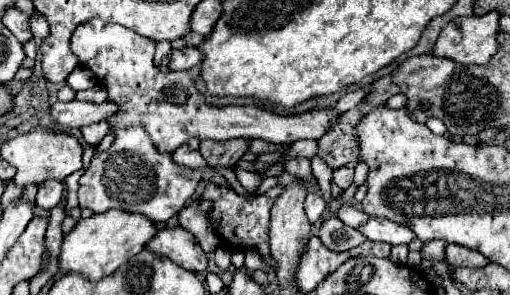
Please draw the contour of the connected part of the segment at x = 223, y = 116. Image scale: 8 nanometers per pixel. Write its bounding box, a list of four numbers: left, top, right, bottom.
[71,18,341,152]

